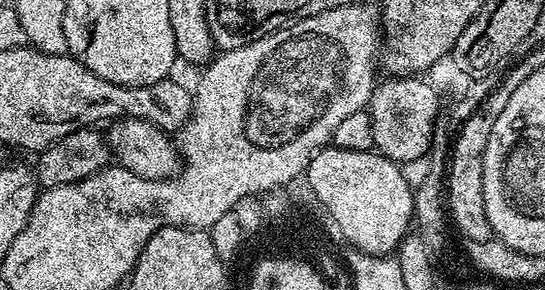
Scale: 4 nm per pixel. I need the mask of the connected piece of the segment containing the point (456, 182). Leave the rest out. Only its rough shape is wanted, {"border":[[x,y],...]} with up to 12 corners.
{"border":[[500,89],[455,132],[446,208],[468,243],[490,231],[486,141],[509,92]]}

